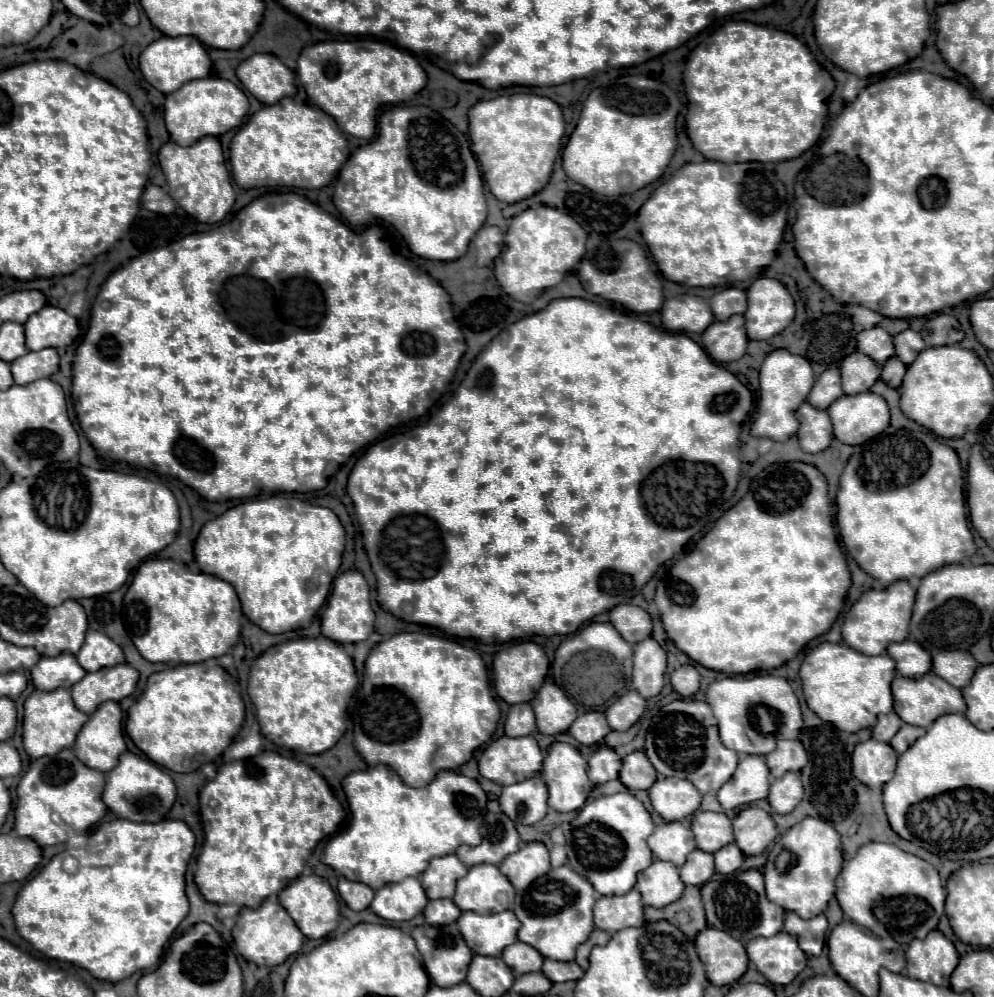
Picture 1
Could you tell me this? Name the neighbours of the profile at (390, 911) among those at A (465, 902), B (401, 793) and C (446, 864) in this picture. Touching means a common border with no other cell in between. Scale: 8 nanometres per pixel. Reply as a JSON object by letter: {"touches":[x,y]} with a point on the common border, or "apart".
{"A":"apart","B":{"touches":[397,882]},"C":{"touches":[423,888]}}

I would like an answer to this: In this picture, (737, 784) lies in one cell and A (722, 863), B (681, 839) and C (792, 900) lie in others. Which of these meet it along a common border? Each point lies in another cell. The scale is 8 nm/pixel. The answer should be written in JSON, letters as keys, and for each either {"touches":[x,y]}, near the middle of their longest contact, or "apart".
{"A":"apart","B":"apart","C":"apart"}

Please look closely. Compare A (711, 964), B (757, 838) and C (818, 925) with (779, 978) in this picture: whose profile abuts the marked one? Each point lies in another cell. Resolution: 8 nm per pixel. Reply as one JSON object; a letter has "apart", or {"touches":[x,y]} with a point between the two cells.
{"A":{"touches":[746,953]},"B":"apart","C":{"touches":[797,940]}}

